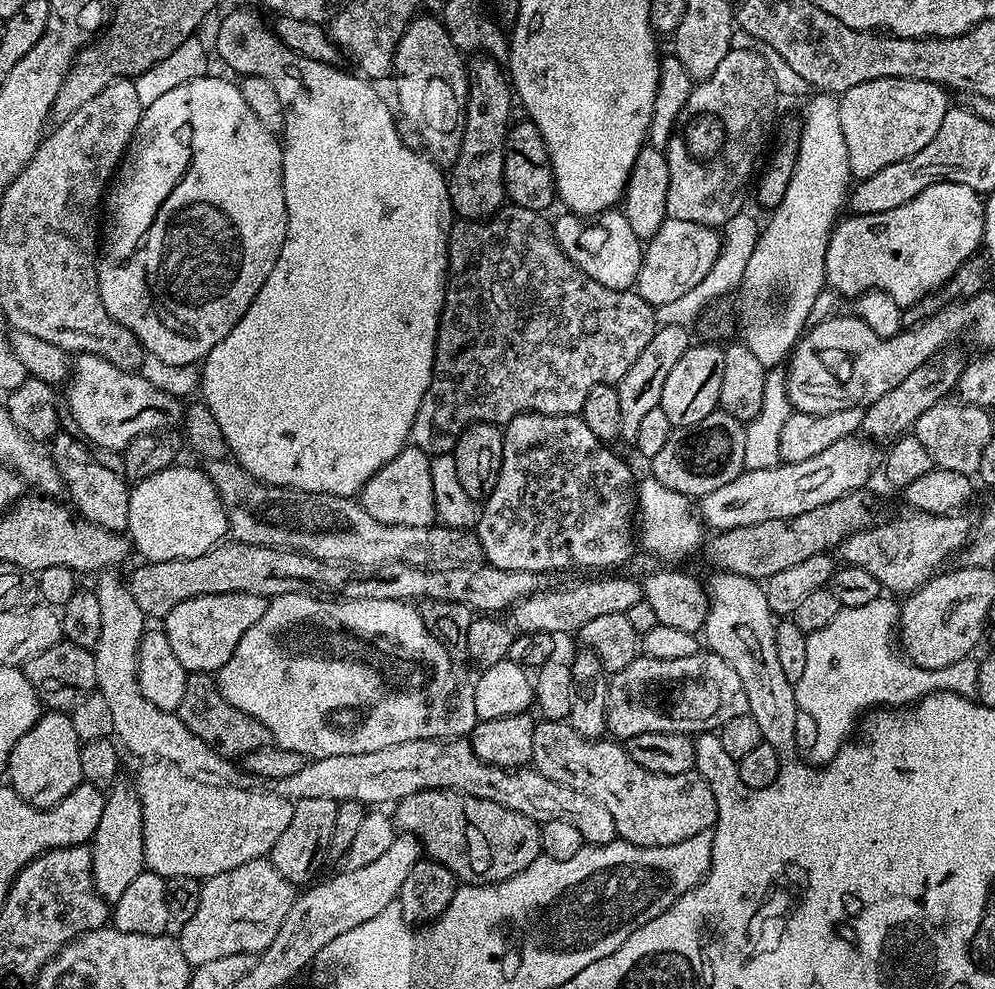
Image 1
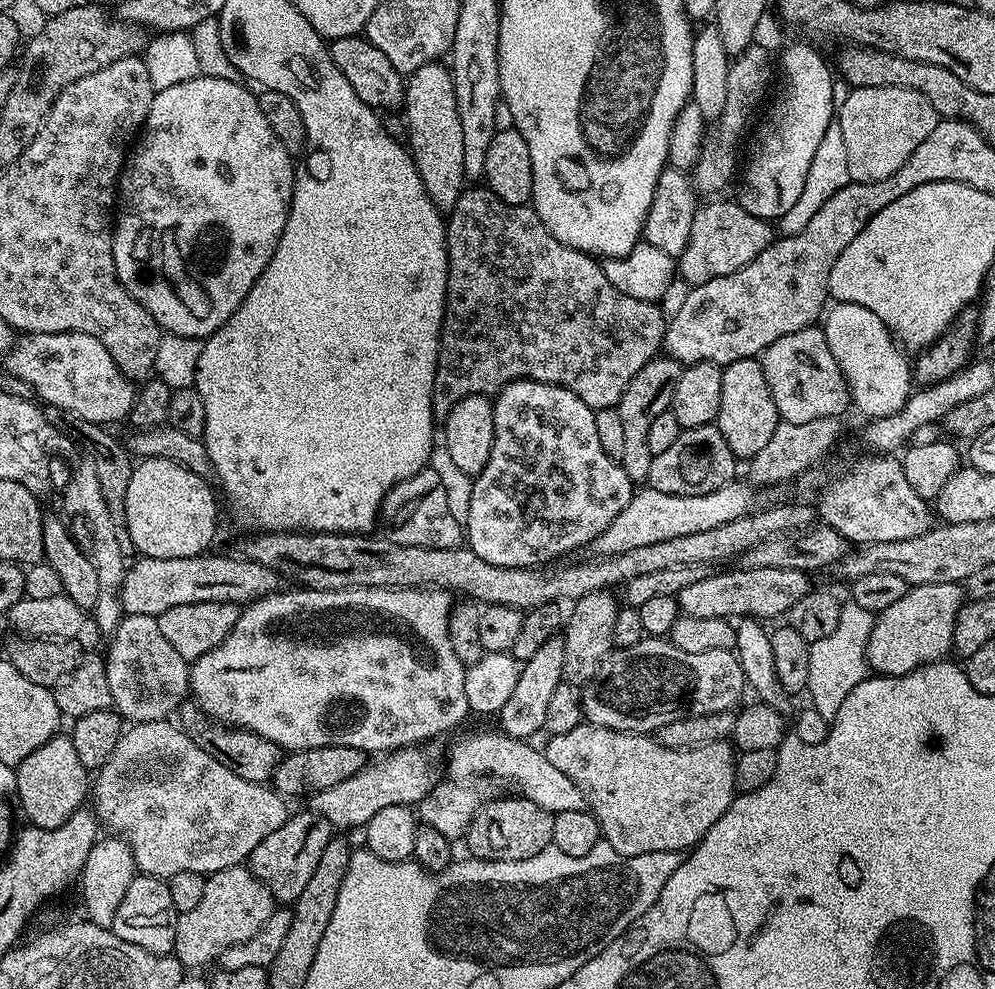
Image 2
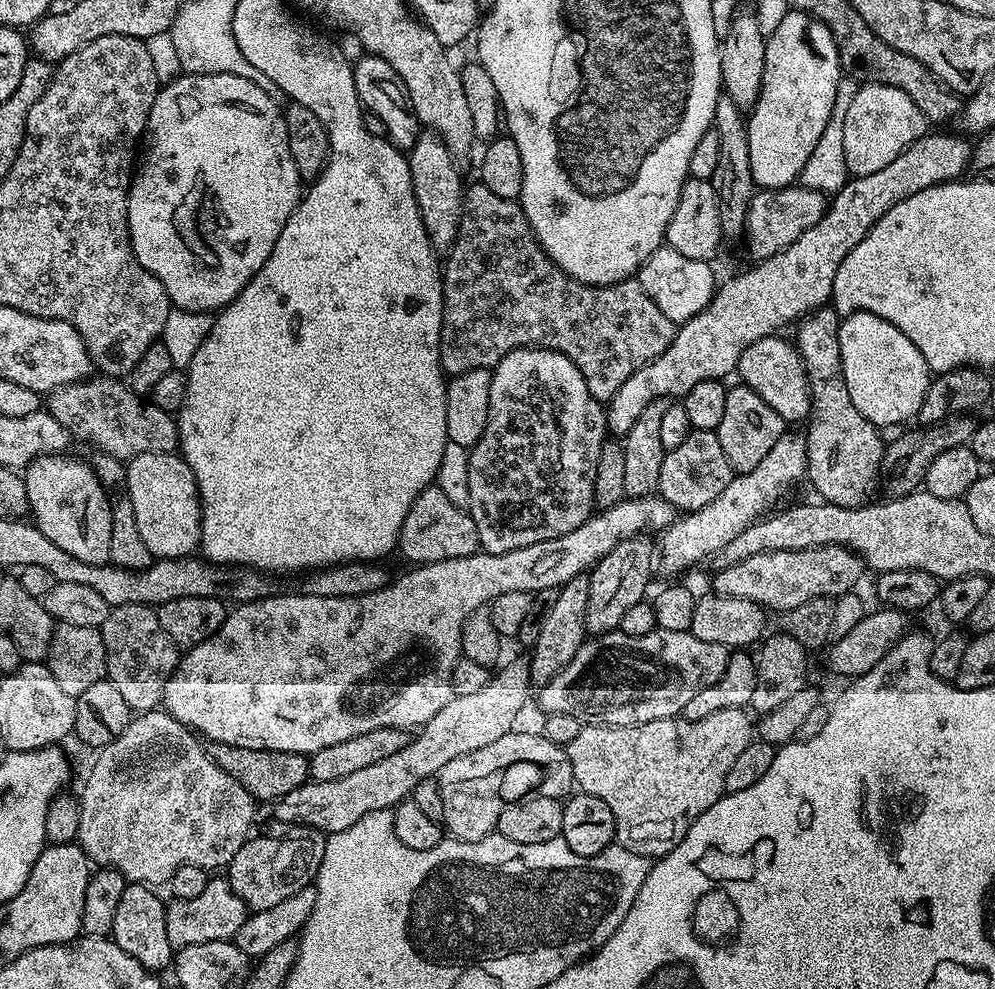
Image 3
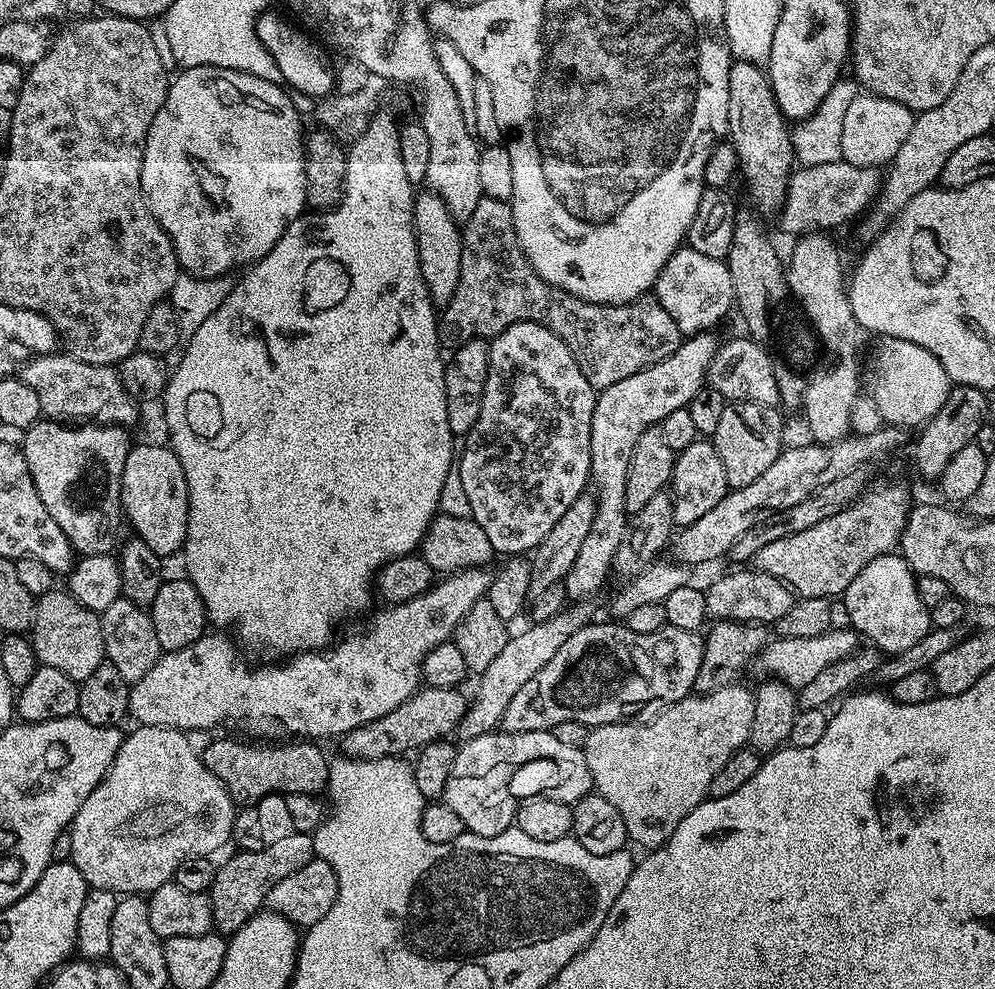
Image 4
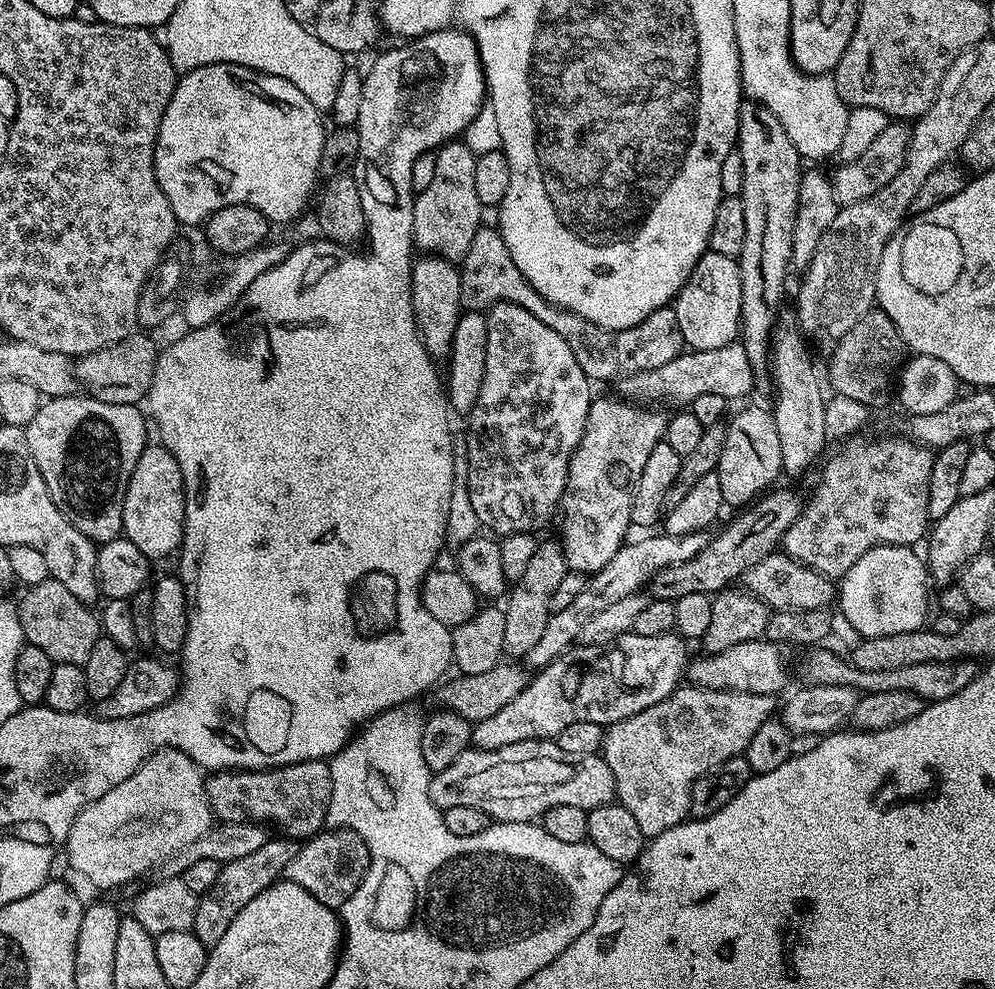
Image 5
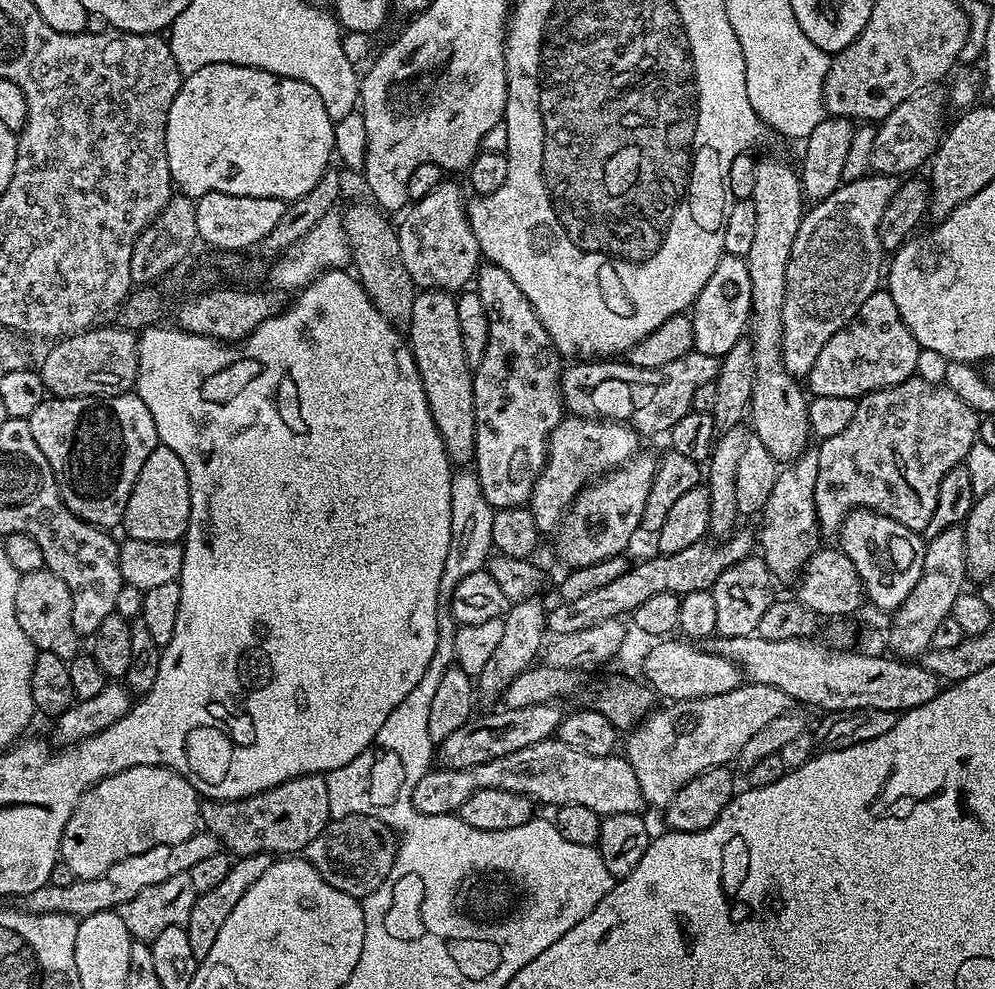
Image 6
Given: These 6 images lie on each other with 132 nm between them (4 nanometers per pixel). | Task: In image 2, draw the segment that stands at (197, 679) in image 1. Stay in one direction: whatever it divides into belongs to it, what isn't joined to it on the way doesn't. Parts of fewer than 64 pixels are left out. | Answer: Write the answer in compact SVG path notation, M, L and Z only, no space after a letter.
M191 698L185 699L184 703L180 705L179 716L178 726L183 732L195 744L202 746L202 750L206 750L206 754L210 754L210 758L218 758L218 762L222 762L222 766L226 766L226 770L234 770L234 774L238 774L238 778L246 778L255 784L271 781L278 762L286 755L285 749L250 730L225 726L219 720L212 719Z

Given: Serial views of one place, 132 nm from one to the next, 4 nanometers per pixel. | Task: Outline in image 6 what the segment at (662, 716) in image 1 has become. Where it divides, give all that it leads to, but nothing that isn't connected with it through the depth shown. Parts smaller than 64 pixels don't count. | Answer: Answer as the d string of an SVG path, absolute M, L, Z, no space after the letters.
M555 703L538 706L522 706L521 708L504 708L500 712L488 712L485 716L473 715L454 734L450 734L438 746L438 760L446 768L465 768L466 766L482 766L482 762L494 762L494 758L506 758L506 754L514 754L514 750L522 750L526 746L534 746L543 740L551 740L556 736L556 727L562 719L562 712L556 709Z

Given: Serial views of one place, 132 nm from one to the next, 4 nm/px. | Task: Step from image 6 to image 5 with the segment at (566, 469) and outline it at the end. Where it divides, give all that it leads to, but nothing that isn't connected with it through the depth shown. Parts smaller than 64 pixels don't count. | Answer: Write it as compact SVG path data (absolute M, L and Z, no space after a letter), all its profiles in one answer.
M597 395L593 399L584 433L570 458L566 486L558 505L558 539L564 547L568 567L573 572L591 574L602 570L602 566L606 566L606 562L610 562L610 558L614 558L614 554L618 554L620 547L626 543L628 528L633 527L630 502L634 498L636 483L638 478L642 478L642 470L646 467L646 461L650 459L654 446L663 441L664 431L668 425L668 416L656 412L660 410L655 407L613 396Z

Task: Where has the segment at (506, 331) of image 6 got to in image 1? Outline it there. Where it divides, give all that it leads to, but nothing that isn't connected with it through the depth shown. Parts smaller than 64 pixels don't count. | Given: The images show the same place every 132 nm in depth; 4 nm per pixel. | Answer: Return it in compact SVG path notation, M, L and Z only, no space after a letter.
M520 412L510 423L503 425L504 441L502 442L502 466L498 474L498 482L494 490L483 501L478 512L474 529L476 541L480 543L483 559L493 568L502 570L530 570L531 572L564 572L567 568L604 568L600 570L616 570L619 564L627 565L634 555L634 532L632 536L632 516L638 512L638 484L632 481L632 468L626 461L615 456L605 441L599 440L586 426L586 422L578 414L575 416L555 416L541 412Z

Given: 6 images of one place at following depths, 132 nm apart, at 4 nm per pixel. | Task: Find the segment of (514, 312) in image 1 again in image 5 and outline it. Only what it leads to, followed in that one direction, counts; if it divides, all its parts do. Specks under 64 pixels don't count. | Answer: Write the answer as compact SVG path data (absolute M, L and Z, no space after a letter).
M481 226L474 234L474 242L470 242L470 250L466 250L463 260L459 261L460 269L460 302L467 311L484 312L493 308L500 300L509 300L511 304L522 306L522 310L530 310L538 322L550 326L566 346L570 346L570 354L582 366L589 381L613 380L619 382L625 376L633 376L646 370L658 370L658 366L666 366L666 362L674 362L686 345L682 338L682 330L678 328L678 314L675 307L669 306L654 310L638 322L638 326L630 326L622 330L603 328L578 314L557 304L549 304L548 299L514 266L514 258L510 258L510 250L506 250L504 234L499 227Z

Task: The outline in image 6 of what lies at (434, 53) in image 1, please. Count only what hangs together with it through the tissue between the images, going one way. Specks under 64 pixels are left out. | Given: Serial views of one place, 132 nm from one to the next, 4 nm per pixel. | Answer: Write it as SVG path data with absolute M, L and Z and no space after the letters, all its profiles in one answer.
M436 288L417 291L406 339L416 359L418 374L422 378L422 390L426 390L426 402L434 418L434 426L438 426L438 434L446 446L448 459L456 466L471 465L476 459L472 385L474 368L469 364L468 355L462 346L456 296L451 292L439 292Z

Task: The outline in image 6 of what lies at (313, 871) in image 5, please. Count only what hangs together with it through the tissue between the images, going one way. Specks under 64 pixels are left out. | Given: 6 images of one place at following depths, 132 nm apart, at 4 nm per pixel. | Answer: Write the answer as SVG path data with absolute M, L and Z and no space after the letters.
M366 814L337 816L329 820L314 842L310 842L306 859L319 870L322 878L326 878L326 882L330 882L330 886L334 886L334 890L363 898L382 886L396 860L397 847L397 833L388 828L386 822Z

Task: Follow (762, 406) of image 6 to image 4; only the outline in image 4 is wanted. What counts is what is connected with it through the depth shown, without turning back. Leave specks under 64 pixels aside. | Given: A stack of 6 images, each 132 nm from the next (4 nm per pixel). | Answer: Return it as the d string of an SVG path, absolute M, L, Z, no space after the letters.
M736 60L730 66L730 90L728 91L728 135L727 139L734 146L740 156L739 173L748 179L748 196L751 207L761 217L779 213L780 205L786 198L788 180L794 171L794 157L792 154L792 133L789 121L780 113L778 102L774 98L772 83L768 80L768 73L759 64L751 64L745 60Z

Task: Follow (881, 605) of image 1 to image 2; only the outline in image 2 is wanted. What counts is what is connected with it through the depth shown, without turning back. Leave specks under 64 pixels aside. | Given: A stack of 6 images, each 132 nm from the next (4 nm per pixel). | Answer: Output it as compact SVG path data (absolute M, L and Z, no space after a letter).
M848 602L841 607L838 627L834 634L827 638L818 638L818 642L809 644L808 661L810 674L806 696L809 696L811 707L822 714L829 722L838 714L846 694L858 686L858 682L867 680L870 675L868 659L866 658L866 642L870 638L873 613L862 610L862 606Z

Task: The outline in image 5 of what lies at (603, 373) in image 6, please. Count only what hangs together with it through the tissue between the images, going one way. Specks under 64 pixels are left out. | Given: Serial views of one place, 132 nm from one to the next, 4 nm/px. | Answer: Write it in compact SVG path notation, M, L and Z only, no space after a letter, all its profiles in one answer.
M733 342L726 346L718 346L718 350L702 350L694 352L685 350L674 362L666 362L666 366L658 366L658 370L646 370L633 376L625 376L619 381L619 395L645 406L659 405L659 400L672 406L690 406L694 398L702 394L722 394L729 402L736 402L752 388L754 373L750 366L750 358L746 358L743 343Z

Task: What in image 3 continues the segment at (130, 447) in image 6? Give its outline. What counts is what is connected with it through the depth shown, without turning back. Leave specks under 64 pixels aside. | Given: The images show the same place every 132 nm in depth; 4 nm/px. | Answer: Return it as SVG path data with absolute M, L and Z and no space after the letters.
M49 454L31 460L22 475L36 528L42 530L54 546L78 558L78 562L109 563L112 506L91 463L87 459L75 460L72 454Z

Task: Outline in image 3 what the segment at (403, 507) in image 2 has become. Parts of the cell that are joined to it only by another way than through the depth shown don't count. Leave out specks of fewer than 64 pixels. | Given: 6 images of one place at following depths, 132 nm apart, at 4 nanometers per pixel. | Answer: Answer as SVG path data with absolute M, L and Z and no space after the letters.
M430 486L414 498L414 504L410 506L410 514L406 514L406 522L402 522L398 545L398 552L401 552L406 559L413 560L411 562L413 565L446 562L450 558L466 558L473 556L479 548L480 539L472 516L467 510L454 506L454 502L450 502L450 498L446 498L446 494L442 494L438 486Z

